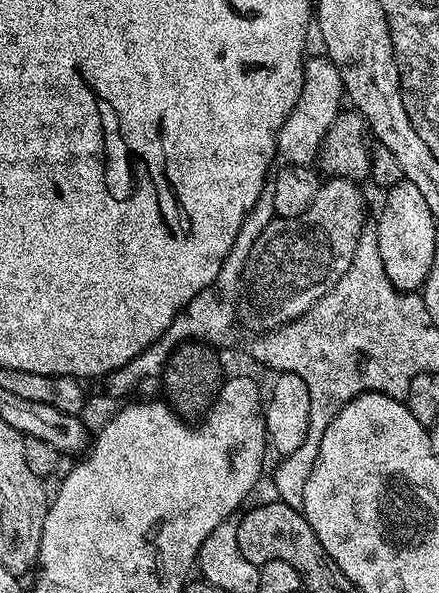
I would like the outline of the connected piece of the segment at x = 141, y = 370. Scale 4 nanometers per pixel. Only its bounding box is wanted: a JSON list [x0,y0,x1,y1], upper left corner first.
[103,183,275,399]

